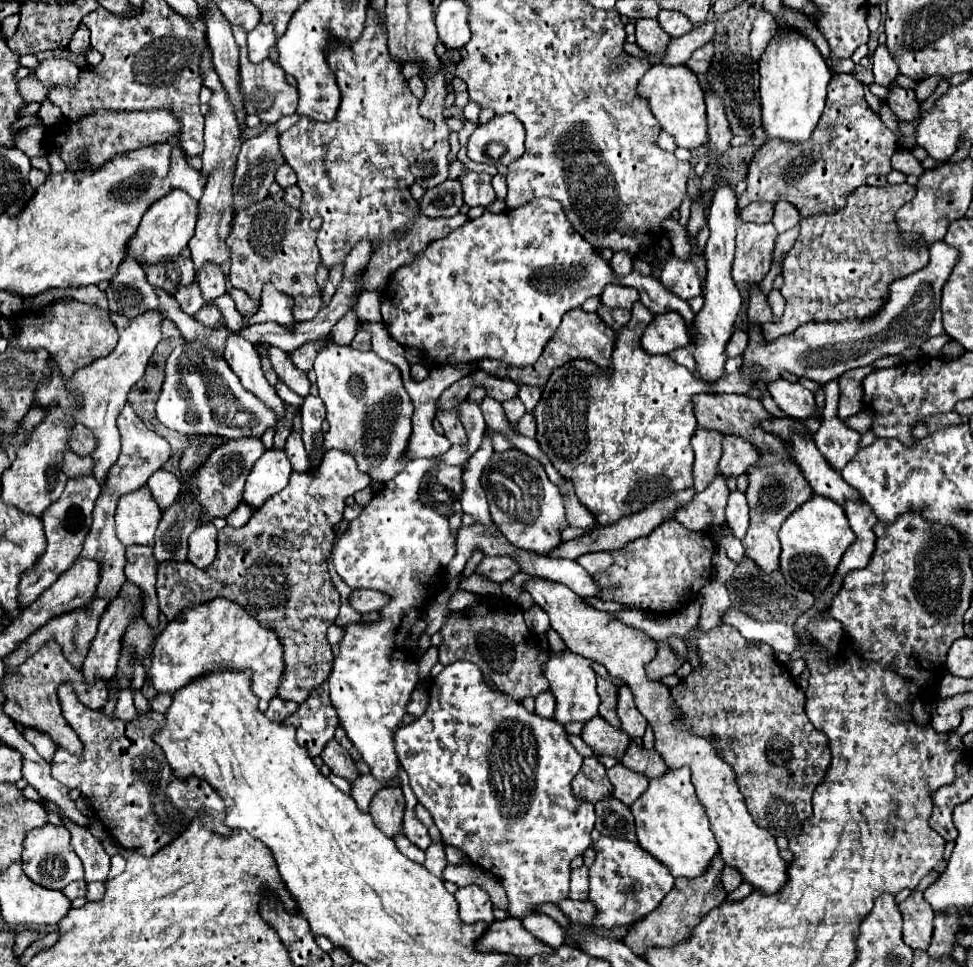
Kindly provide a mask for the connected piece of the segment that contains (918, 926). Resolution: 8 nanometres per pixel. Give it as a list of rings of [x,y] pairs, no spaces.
[[[913,890],[901,904],[899,910],[903,914],[903,940],[913,950],[927,950],[929,940],[933,936],[933,918],[935,912],[925,904],[923,892]]]

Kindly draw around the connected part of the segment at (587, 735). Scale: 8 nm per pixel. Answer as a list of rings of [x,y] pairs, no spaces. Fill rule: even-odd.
[[[593,716],[593,720],[583,724],[581,738],[599,756],[617,756],[617,758],[621,758],[627,744],[629,744],[629,736],[623,730],[615,730],[609,722],[601,720],[601,716]]]

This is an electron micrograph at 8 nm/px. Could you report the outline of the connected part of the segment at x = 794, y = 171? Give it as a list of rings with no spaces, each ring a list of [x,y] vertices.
[[[837,74],[827,86],[827,104],[821,114],[821,120],[813,132],[813,136],[805,144],[795,144],[789,148],[787,144],[775,142],[761,146],[749,164],[747,174],[747,190],[739,196],[739,208],[749,202],[791,202],[803,218],[815,216],[821,212],[833,212],[839,206],[845,206],[845,196],[853,192],[853,188],[865,184],[865,178],[871,174],[889,174],[891,172],[891,154],[897,150],[895,134],[881,122],[881,118],[869,108],[863,92],[863,84],[855,76]]]

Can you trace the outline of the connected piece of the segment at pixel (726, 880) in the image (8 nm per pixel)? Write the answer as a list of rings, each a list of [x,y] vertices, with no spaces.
[[[725,866],[725,868],[723,868],[723,878],[721,878],[721,882],[723,882],[725,892],[733,892],[735,888],[739,888],[739,884],[741,884],[743,880],[741,880],[741,876],[737,876],[735,868]]]

